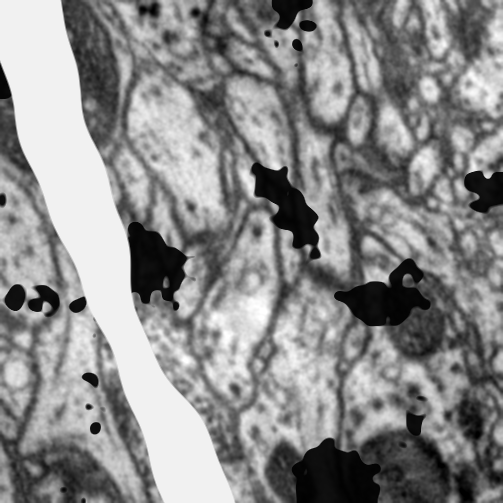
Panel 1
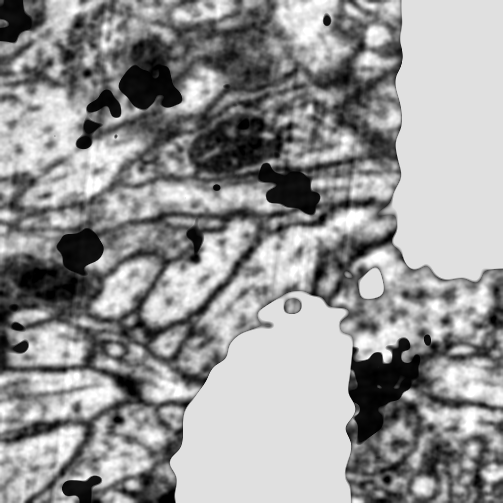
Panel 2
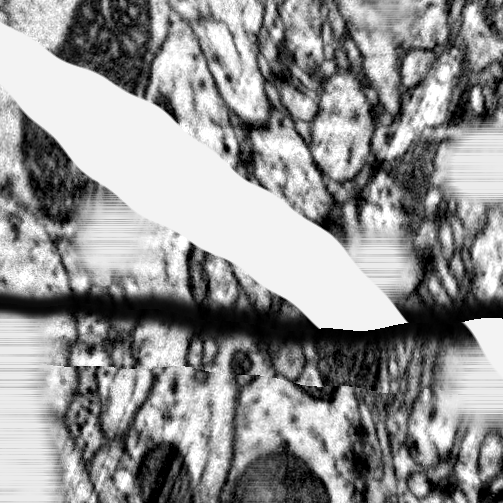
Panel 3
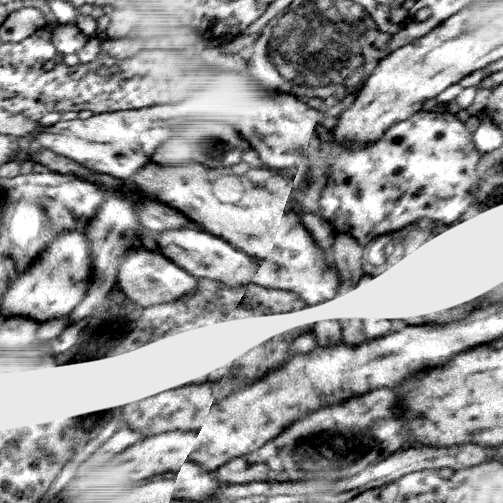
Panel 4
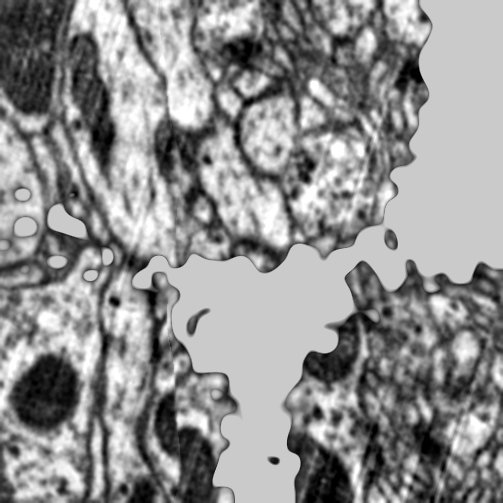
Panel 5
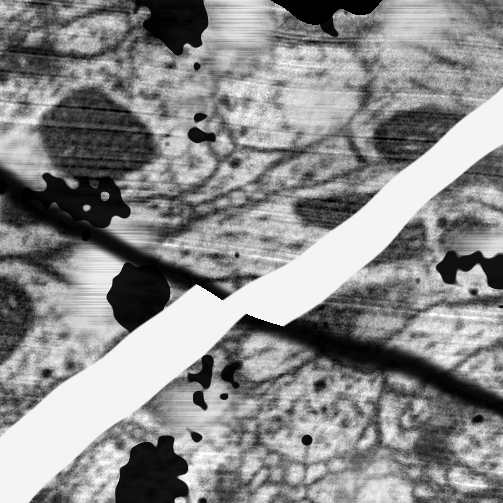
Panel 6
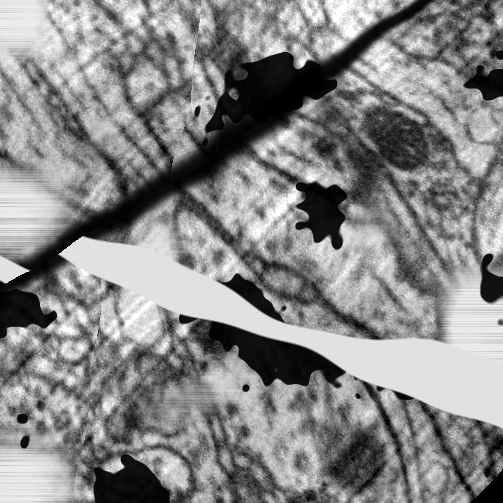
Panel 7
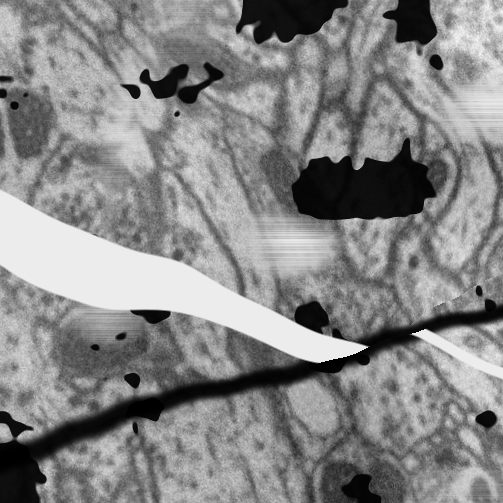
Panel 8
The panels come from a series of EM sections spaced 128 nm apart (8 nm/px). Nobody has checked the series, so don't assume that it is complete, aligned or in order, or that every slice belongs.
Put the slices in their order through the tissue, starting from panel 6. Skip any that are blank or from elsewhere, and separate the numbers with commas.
6, 5, 3, 1, 7, 2, 4, 8

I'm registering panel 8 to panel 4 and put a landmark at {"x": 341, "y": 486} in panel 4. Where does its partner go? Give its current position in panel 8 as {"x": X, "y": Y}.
{"x": 164, "y": 357}

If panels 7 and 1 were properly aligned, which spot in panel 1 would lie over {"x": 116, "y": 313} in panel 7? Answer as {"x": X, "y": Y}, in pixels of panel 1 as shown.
{"x": 441, "y": 227}

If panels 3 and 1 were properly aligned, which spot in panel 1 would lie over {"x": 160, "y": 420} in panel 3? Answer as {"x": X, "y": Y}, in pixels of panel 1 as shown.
{"x": 271, "y": 416}

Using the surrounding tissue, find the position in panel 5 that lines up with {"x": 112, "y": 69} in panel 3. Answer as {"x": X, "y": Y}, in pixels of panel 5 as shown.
{"x": 39, "y": 23}

